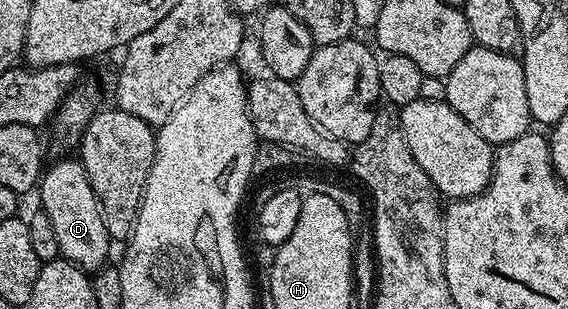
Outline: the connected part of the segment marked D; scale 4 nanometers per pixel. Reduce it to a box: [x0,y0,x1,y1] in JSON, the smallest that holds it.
[40,158,112,273]

